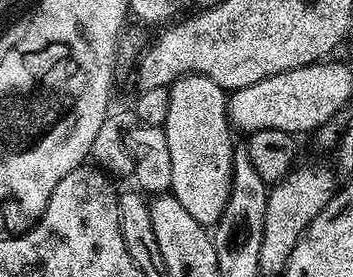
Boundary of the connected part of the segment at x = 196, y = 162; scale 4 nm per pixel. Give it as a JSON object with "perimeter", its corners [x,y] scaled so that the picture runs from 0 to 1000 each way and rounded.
{"perimeter":[[[521,271],[484,300],[473,336],[476,404],[462,462],[470,523],[482,523],[484,700],[516,726],[550,798],[609,812],[657,679],[663,516],[654,516],[660,477],[643,433],[640,332],[606,307],[595,278]]]}

